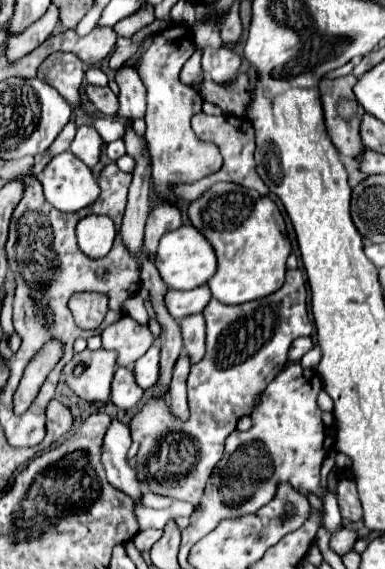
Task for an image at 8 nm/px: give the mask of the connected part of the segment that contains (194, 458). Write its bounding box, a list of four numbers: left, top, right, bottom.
[129,268,312,504]

